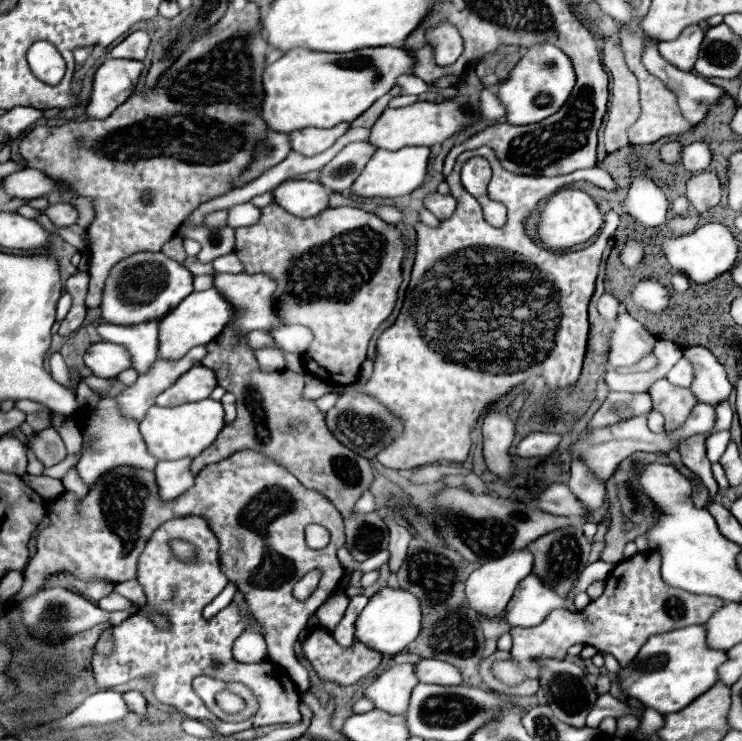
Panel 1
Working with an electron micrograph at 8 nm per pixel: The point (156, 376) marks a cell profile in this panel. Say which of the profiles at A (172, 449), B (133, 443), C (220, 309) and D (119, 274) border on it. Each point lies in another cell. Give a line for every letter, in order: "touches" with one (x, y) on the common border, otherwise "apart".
A: touches (145, 412)
B: touches (122, 413)
C: touches (180, 357)
D: apart

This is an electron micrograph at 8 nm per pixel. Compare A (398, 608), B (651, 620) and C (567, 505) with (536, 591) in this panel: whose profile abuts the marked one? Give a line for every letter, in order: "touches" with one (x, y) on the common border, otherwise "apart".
A: apart
B: touches (546, 617)
C: apart

